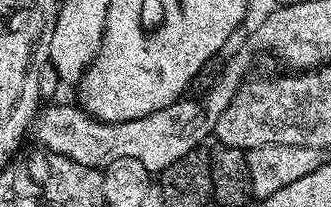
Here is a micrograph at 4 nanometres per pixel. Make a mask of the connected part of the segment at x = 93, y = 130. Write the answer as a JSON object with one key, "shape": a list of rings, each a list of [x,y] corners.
{"shape":[[[234,55],[227,67],[221,68],[217,81],[210,91],[205,92],[206,107],[191,97],[183,97],[177,103],[168,105],[148,117],[140,117],[136,121],[120,121],[119,123],[102,123],[83,111],[81,106],[69,107],[66,103],[55,102],[46,105],[34,116],[32,135],[42,142],[41,146],[52,153],[60,153],[72,161],[80,161],[82,165],[105,169],[112,161],[120,157],[132,157],[144,165],[151,173],[161,173],[172,165],[184,153],[199,150],[206,138],[211,138],[216,121],[220,121],[220,113],[228,109],[232,97],[236,97],[239,87],[247,78],[250,59],[246,55]]]}

